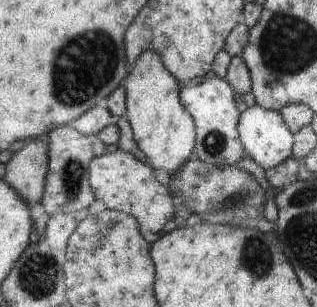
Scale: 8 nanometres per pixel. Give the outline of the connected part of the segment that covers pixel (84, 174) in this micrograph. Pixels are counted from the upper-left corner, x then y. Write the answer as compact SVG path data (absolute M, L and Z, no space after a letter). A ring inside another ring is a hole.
M73 124L65 125L48 134L49 172L45 183L45 194L41 209L50 216L56 214L74 214L87 210L96 196L90 184L90 166L94 158L103 156L107 146L98 136L87 136L79 132Z

